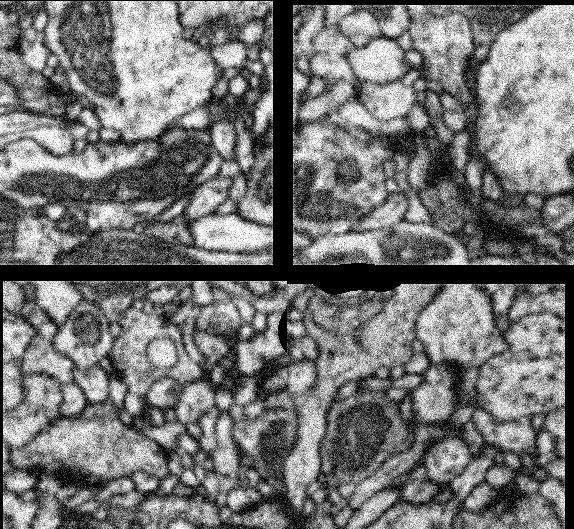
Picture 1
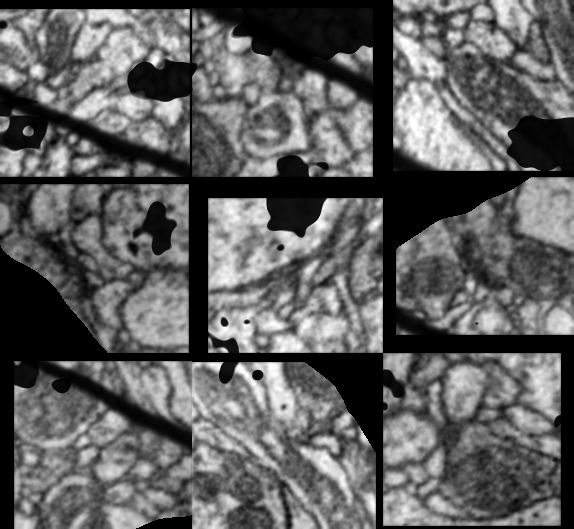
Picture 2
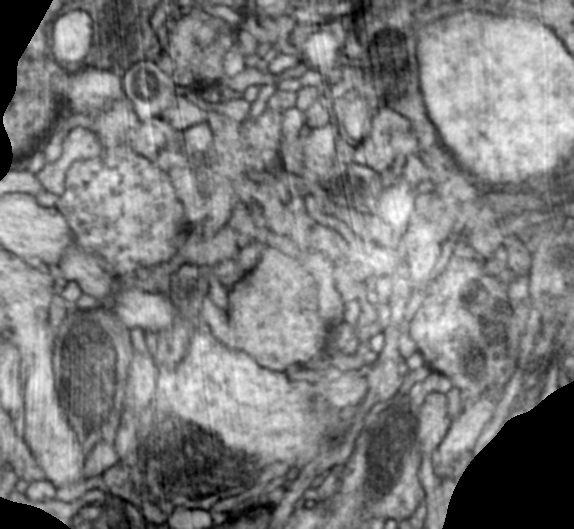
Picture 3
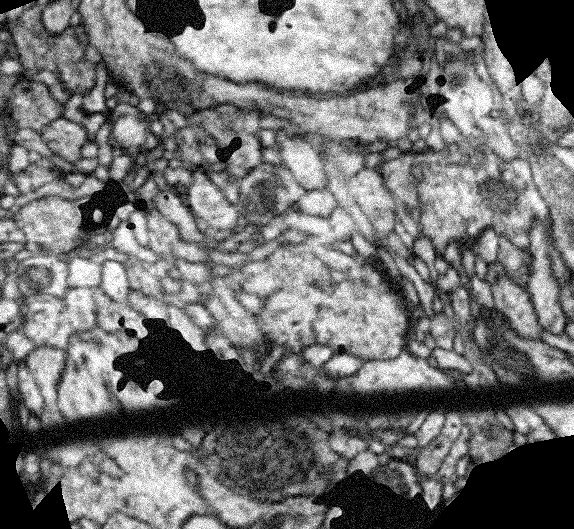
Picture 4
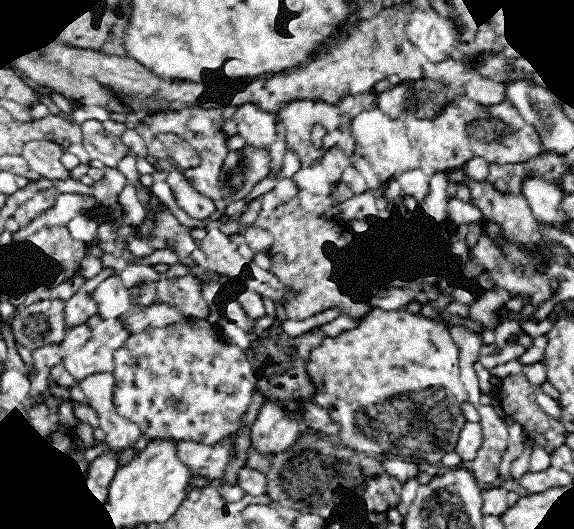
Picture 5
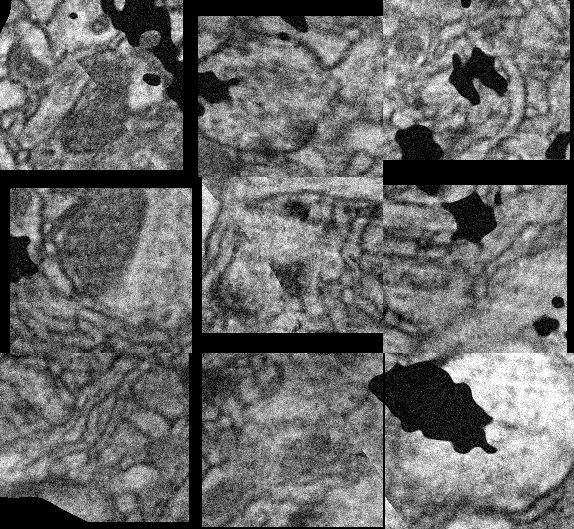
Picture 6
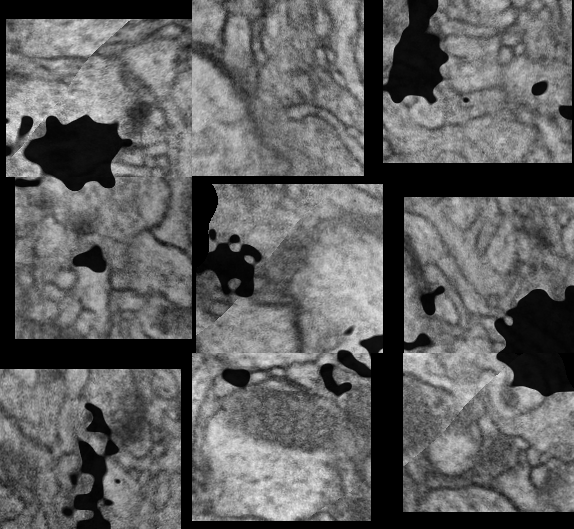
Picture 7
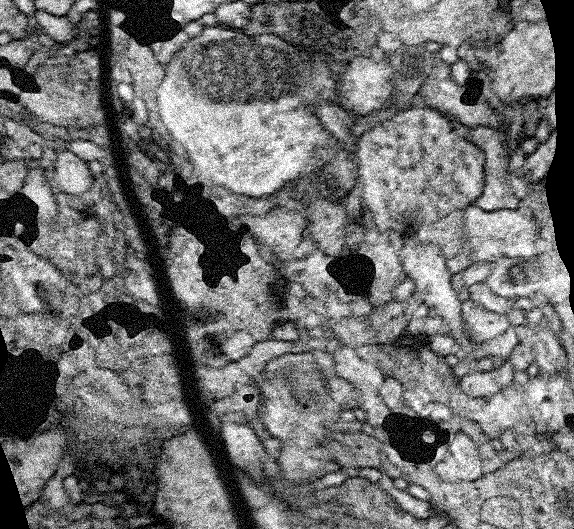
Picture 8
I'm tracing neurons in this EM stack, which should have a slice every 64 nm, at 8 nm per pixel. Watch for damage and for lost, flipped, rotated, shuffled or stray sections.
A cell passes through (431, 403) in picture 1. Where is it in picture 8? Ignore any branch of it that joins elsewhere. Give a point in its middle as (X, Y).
(473, 111)

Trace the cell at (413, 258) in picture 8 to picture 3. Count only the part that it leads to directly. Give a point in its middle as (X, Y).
(197, 138)

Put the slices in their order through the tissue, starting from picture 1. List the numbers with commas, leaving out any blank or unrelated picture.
1, 2, 3, 4, 5, 6, 7, 8

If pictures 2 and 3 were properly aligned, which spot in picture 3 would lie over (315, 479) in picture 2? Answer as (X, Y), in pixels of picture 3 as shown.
(530, 401)

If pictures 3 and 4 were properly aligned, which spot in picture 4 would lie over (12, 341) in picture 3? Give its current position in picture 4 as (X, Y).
(191, 522)

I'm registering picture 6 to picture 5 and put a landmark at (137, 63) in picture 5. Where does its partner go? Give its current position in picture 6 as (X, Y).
(510, 332)

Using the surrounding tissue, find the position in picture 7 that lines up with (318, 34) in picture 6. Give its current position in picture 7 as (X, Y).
(183, 223)

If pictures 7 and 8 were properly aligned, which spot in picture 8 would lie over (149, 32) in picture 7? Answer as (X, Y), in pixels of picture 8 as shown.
(270, 206)

